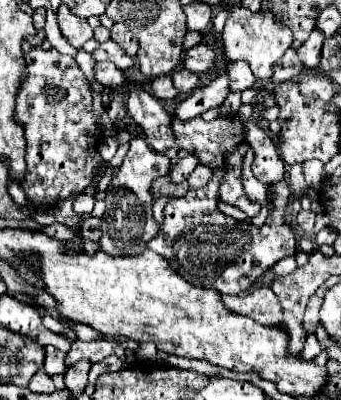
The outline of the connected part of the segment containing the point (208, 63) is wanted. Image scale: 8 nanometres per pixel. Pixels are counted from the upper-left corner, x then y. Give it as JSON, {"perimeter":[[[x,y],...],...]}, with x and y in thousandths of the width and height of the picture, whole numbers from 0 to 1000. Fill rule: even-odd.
{"perimeter":[[[575,113],[575,118],[557,118],[540,128],[540,143],[534,143],[534,168],[563,178],[563,183],[592,183],[592,178],[610,178],[628,168],[628,153],[633,153],[633,133],[604,118],[604,113]]]}

